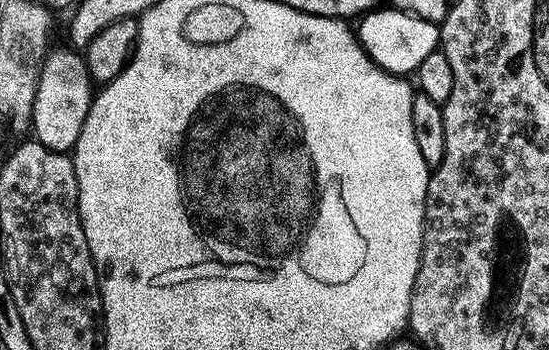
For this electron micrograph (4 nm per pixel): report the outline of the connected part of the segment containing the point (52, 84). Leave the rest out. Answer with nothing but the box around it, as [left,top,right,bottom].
[31,49,94,155]

